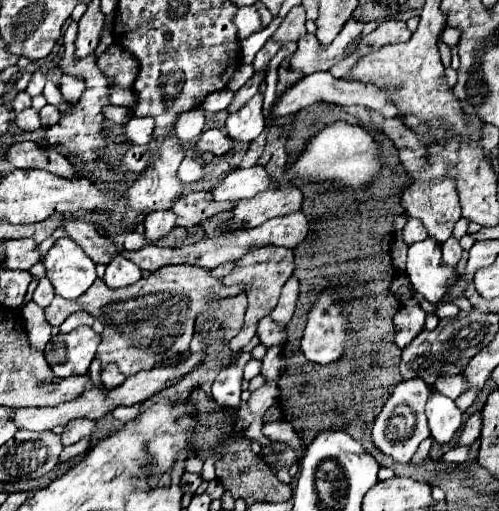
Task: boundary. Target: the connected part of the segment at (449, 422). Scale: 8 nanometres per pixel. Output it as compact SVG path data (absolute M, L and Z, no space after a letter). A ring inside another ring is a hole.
M434 389L430 391L430 399L426 401L426 415L432 437L438 443L452 441L454 433L462 427L462 411L454 405L452 399L438 395Z

